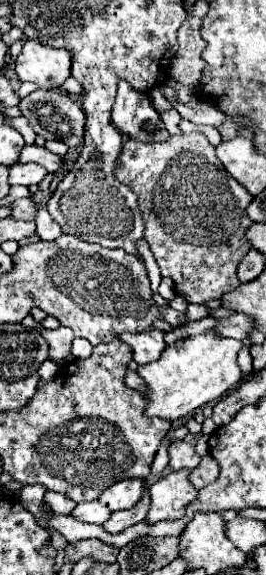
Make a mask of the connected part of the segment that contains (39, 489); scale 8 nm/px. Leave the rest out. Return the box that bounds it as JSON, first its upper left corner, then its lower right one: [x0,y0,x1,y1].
[18,484,50,532]

